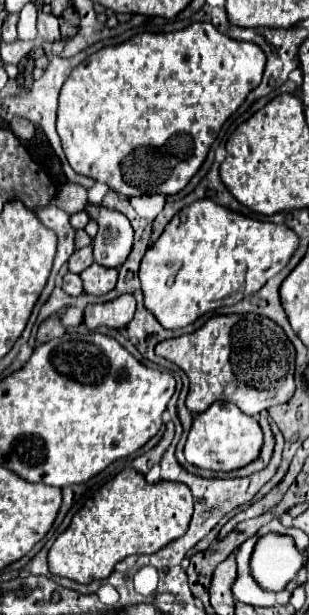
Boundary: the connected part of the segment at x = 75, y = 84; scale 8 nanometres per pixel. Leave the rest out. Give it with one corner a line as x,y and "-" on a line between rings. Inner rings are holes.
194,23
182,31
176,33
162,33
162,35
154,35
154,33
140,33
134,35
132,39
120,43
120,45
112,45
112,47
104,47
100,51
96,51
94,55
90,55
86,61
82,61
66,79
62,91
60,91
60,105
58,105
58,121
56,121
56,129
62,141
62,149
66,153
66,159
70,163
70,167
80,173
86,175
94,181
106,183
112,191
126,195
126,197
140,197
146,193
162,193
162,195
176,195
178,191
182,191
188,181
196,175
196,171
200,169
200,165
204,163
210,145
214,143
218,131
222,129
224,121
244,103
246,95
258,87
262,73
264,73
264,63
266,63
266,55
262,53
262,49
258,49
258,45
248,43
248,41
234,41
226,35
222,35
212,23

